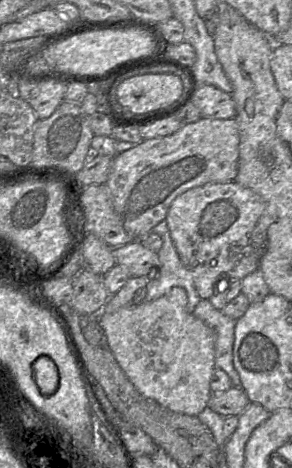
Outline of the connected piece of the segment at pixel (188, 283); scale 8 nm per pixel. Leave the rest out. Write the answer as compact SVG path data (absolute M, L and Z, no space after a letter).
M166 220L159 222L151 232L162 237L163 246L157 253L159 257L157 276L150 278L148 282L146 301L158 299L173 287L181 287L188 297L187 311L193 314L201 298L195 289L190 272L183 265L176 251Z

